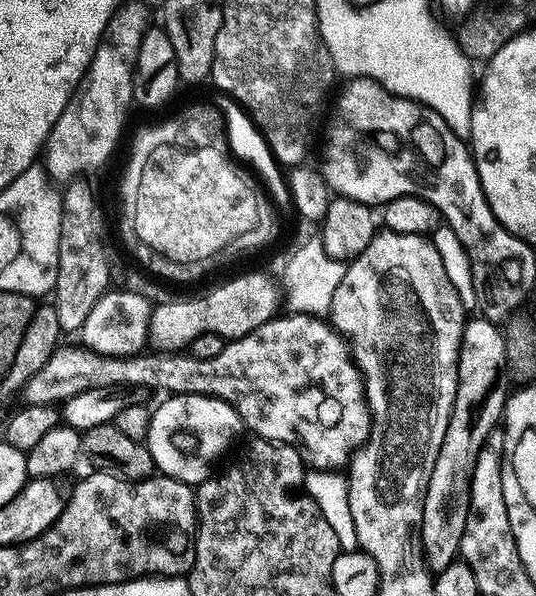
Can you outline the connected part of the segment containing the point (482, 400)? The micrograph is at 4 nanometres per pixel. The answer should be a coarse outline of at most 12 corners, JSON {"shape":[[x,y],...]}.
{"shape":[[466,320],[453,414],[423,499],[421,550],[458,560],[473,468],[502,424],[502,326]]}

